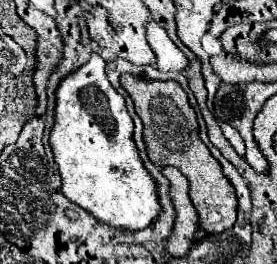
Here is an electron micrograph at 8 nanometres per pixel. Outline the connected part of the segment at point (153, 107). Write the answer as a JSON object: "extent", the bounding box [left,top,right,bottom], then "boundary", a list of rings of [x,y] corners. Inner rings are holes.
{"extent":[120,73,236,233],"boundary":[[[130,73],[120,75],[120,85],[132,97],[134,109],[144,125],[144,143],[150,161],[156,167],[172,165],[186,175],[190,183],[190,199],[198,211],[198,225],[206,233],[222,233],[236,221],[236,195],[230,181],[224,177],[220,163],[210,155],[208,147],[198,137],[196,113],[188,103],[188,95],[176,81],[152,81],[134,77]]]}

